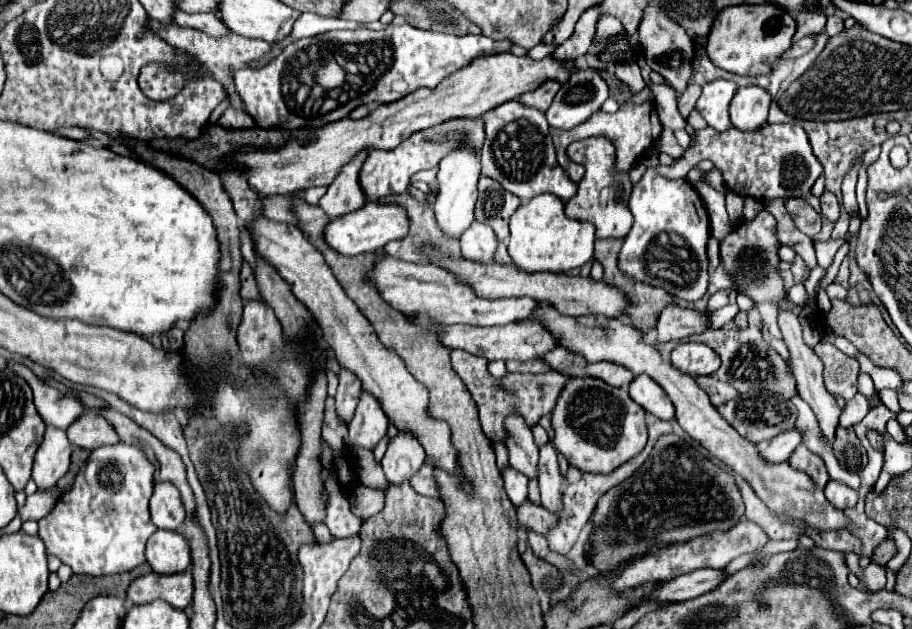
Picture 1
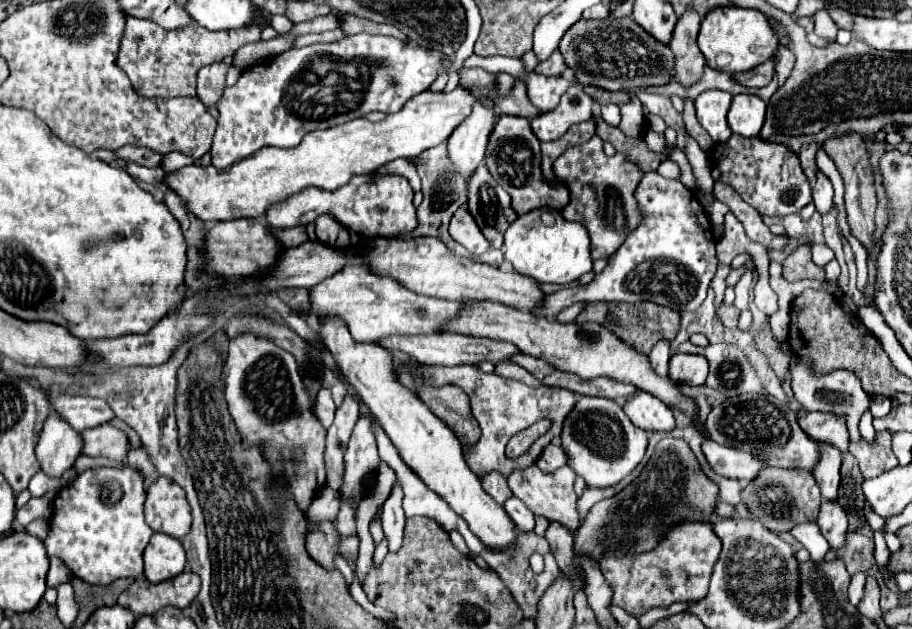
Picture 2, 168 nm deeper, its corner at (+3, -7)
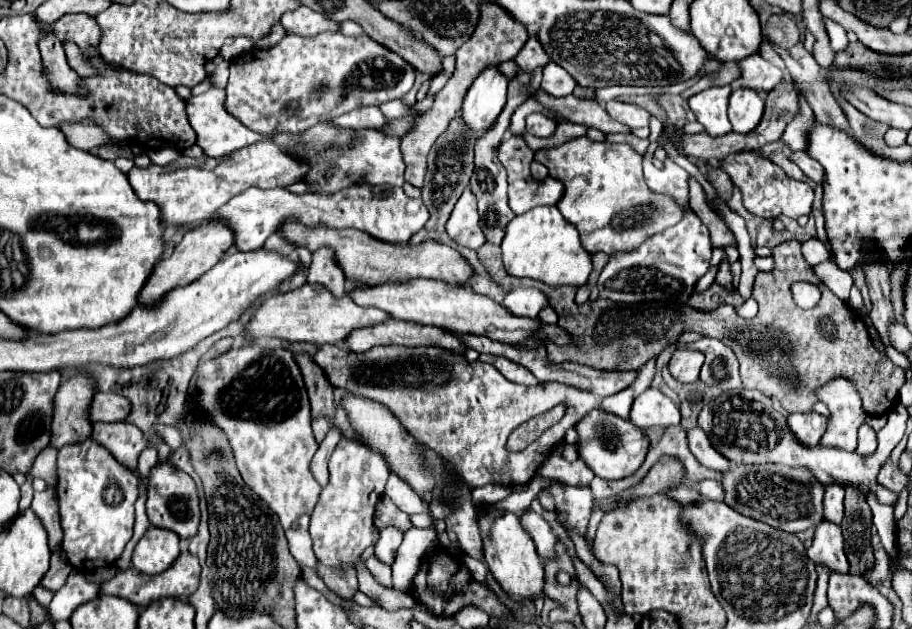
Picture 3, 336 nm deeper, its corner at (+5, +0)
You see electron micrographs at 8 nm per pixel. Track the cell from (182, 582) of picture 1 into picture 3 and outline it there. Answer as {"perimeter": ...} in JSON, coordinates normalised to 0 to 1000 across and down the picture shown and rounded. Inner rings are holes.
{"perimeter":[[[198,876],[198,882],[190,892],[190,901],[185,901],[183,908],[179,908],[177,914],[157,914],[148,905],[139,905],[139,908],[130,908],[124,921],[115,924],[109,936],[109,946],[126,946],[126,949],[135,949],[144,959],[148,959],[150,965],[159,968],[163,965],[163,959],[177,952],[177,949],[207,949],[216,940],[218,933],[218,911],[220,911],[220,898],[218,889],[207,879],[207,876]]]}

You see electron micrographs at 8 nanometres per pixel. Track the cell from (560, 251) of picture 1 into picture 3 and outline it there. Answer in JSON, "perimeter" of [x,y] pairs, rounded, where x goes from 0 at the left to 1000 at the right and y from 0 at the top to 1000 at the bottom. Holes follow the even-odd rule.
{"perimeter":[[[587,329],[565,345],[554,367],[552,386],[552,421],[563,440],[580,440],[595,447],[604,456],[637,456],[644,450],[650,428],[648,402],[644,402],[635,383],[633,364],[620,351],[611,329]]]}

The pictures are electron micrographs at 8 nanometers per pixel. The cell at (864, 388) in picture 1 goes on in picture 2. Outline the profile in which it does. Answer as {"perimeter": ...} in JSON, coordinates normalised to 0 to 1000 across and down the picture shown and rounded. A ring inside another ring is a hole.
{"perimeter":[[[951,652],[951,658],[946,658],[946,665],[944,665],[944,671],[942,671],[942,687],[944,687],[944,693],[946,693],[951,703],[955,703],[955,700],[959,696],[957,661],[955,661],[955,655],[953,655],[953,652]]]}

